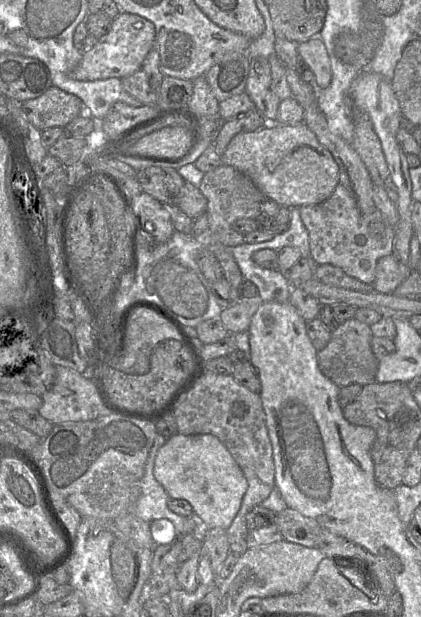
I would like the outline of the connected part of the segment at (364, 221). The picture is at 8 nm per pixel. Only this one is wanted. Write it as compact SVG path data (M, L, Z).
M340 183L325 201L299 208L301 219L309 234L311 258L318 265L329 264L343 270L348 276L365 284L372 285L375 279L376 265L379 259L393 254L394 228L377 209L369 215L363 215L351 194Z

